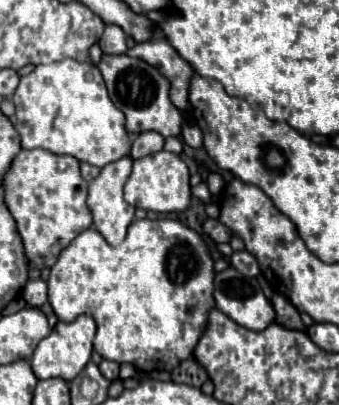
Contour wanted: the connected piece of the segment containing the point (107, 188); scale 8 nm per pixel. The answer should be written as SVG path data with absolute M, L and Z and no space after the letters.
M122 157L114 163L108 163L100 175L90 183L88 189L88 207L90 211L94 211L94 227L102 233L102 237L110 243L110 245L120 245L126 237L126 229L134 219L134 207L130 207L124 197L122 197L122 189L126 179L132 173L132 159L130 157Z

